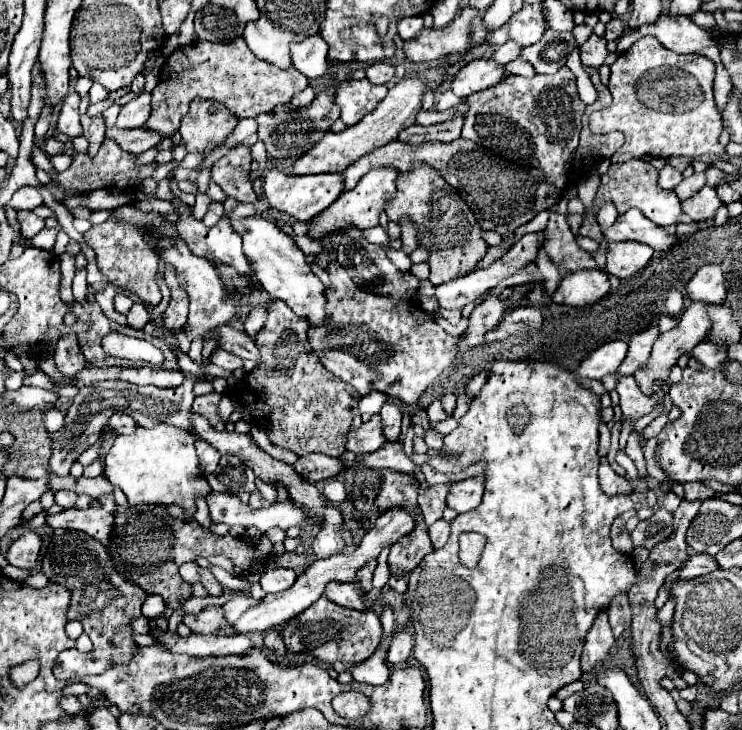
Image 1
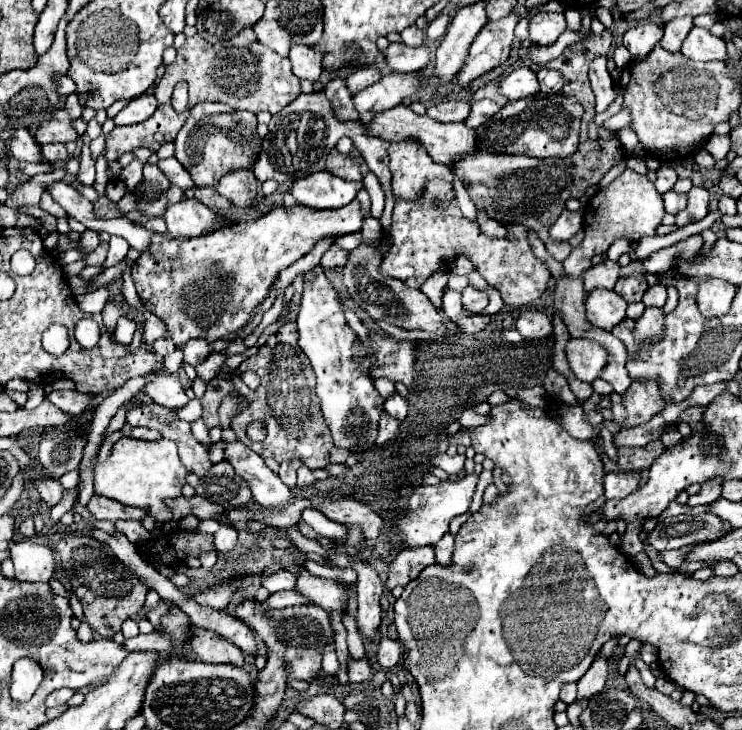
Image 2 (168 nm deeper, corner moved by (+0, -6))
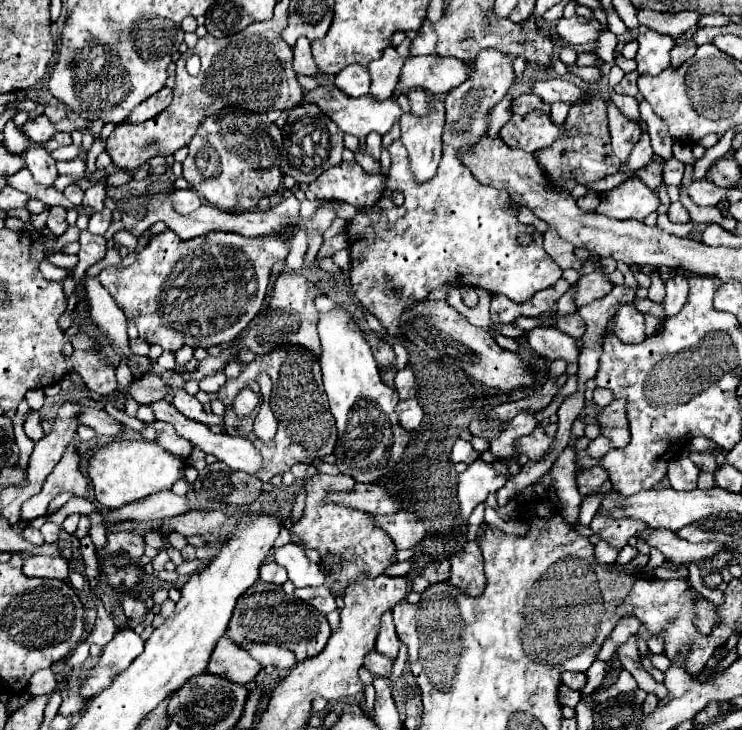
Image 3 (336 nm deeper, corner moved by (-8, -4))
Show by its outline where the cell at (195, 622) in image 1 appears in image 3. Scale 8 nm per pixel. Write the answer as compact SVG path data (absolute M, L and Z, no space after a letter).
M223 635L209 659L207 671L219 677L227 677L229 681L235 681L237 685L249 685L255 681L257 673L263 669L245 649L237 647L235 643Z

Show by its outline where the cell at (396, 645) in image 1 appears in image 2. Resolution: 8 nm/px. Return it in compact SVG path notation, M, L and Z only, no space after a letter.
M383 637L379 641L379 649L377 649L377 661L383 669L391 669L397 665L397 661L403 657L403 649L401 643L389 637Z

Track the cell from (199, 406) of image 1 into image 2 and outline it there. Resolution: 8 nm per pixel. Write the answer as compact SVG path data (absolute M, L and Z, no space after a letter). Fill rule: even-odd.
M295 321L283 323L277 333L269 335L267 343L259 349L259 353L247 359L247 369L255 371L261 379L261 383L255 391L249 389L241 381L241 377L239 377L241 371L237 371L231 381L215 377L207 383L207 391L205 391L203 401L201 401L201 405L203 405L201 419L205 421L205 425L209 429L219 425L217 411L227 395L231 395L231 393L243 395L249 405L239 415L235 415L231 421L231 429L237 433L237 439L241 443L245 443L249 449L255 449L263 459L273 457L275 461L281 463L281 461L297 457L305 465L309 465L311 469L327 467L331 463L329 451L333 449L333 439L331 439L331 431L327 427L327 421L323 419L323 411L319 407L319 397L315 395L315 373L311 371L309 359L297 343ZM255 419L259 419L267 429L267 437L261 443L255 443L247 437L247 427Z

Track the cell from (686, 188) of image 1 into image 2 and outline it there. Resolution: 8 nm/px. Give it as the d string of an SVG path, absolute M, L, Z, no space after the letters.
M669 191L669 193L663 195L663 201L665 201L665 211L677 215L679 211L685 209L685 205L687 205L687 195L685 195L685 193Z

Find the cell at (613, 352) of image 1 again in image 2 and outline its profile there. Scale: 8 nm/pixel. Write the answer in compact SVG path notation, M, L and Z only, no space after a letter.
M571 339L565 353L575 377L587 383L593 383L609 361L609 351L591 339Z

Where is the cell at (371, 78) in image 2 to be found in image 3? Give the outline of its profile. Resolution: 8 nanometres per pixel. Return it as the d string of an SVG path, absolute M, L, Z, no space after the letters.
M349 65L345 67L337 77L335 77L335 85L351 97L363 97L369 93L369 73L363 65Z

